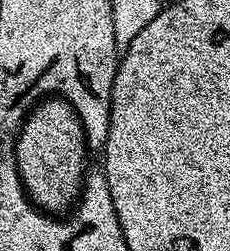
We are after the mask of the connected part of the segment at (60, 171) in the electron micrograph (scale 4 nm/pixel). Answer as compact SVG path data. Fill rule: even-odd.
M47 97L28 112L18 132L17 171L25 193L34 206L46 214L61 215L76 204L89 171L87 146L89 140L85 136L82 121L64 99Z

